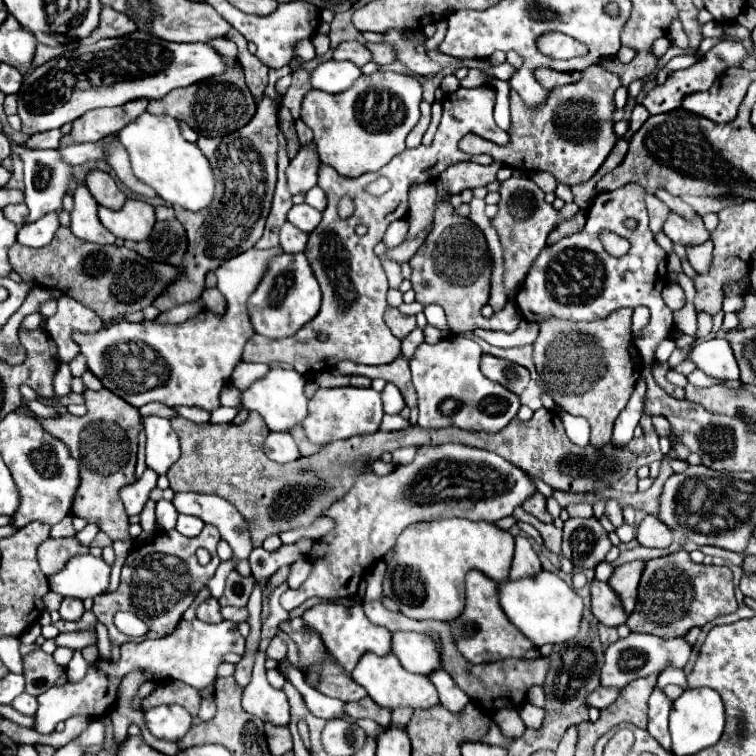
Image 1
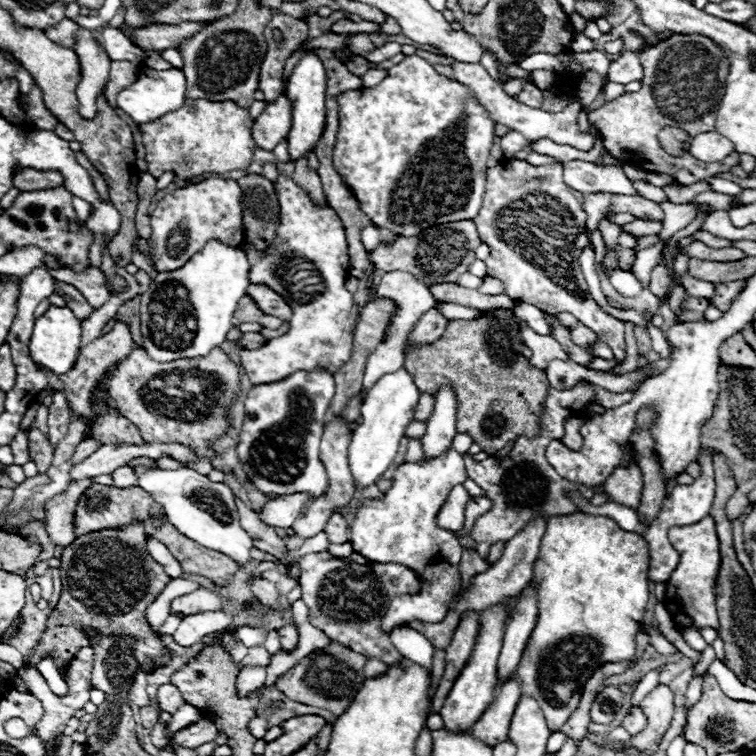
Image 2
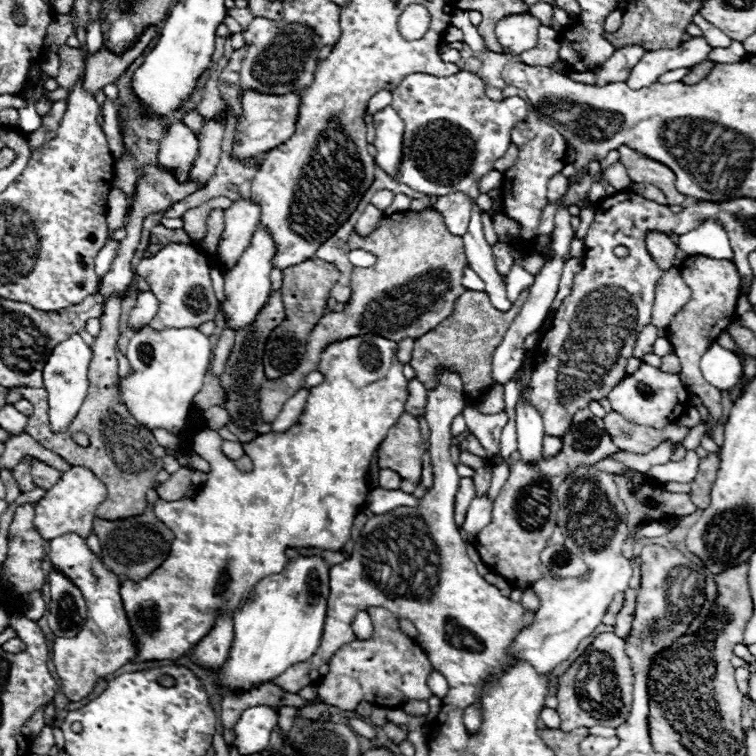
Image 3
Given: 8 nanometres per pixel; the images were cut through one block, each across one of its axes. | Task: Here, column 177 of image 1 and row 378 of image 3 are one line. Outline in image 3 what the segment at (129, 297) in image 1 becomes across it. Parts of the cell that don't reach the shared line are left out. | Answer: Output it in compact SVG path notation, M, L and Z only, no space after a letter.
M310 258L302 264L296 264L292 268L284 270L282 302L286 304L286 320L278 328L274 328L272 334L268 336L266 350L264 350L264 374L266 374L266 378L276 380L276 378L290 374L292 370L298 368L300 358L306 352L308 334L312 332L314 324L318 324L318 320L328 312L326 302L328 302L330 290L334 288L334 284L338 280L340 280L338 268L334 268L334 264L318 260L318 258Z

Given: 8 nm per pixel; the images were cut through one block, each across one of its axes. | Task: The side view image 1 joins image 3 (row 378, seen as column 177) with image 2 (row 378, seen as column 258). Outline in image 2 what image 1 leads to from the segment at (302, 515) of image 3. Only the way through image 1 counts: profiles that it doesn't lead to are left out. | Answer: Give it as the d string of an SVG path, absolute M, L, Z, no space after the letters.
M280 172L276 186L274 186L280 202L280 224L276 238L266 250L256 250L248 242L242 244L242 250L248 256L250 262L250 284L266 284L274 292L278 292L290 306L292 306L292 318L288 320L290 328L284 336L268 340L258 350L242 350L242 366L250 378L250 382L256 384L270 384L276 380L286 378L290 372L296 370L312 370L316 366L326 366L330 372L338 372L338 368L350 358L352 348L352 326L358 318L358 308L354 306L352 294L344 288L344 280L350 272L350 256L348 256L348 244L342 220L334 212L332 206L318 206L308 192L304 192L288 174Z

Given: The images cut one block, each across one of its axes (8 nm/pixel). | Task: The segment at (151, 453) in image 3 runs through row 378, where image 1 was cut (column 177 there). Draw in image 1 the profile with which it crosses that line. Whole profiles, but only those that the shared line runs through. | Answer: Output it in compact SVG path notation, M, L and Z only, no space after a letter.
M226 58L228 70L220 76L206 78L200 84L192 84L188 88L172 90L160 100L150 100L148 112L150 114L168 114L176 120L186 122L194 132L200 136L226 136L234 130L240 130L248 124L256 112L256 102L244 82L244 72L234 58Z

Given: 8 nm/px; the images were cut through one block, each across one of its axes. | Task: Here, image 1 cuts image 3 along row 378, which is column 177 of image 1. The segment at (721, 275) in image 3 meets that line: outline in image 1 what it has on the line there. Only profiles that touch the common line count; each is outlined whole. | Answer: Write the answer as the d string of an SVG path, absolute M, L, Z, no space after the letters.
M170 680L170 682L158 684L158 688L152 692L150 698L144 700L142 706L150 708L160 704L178 704L178 706L184 706L192 716L196 716L200 708L200 696L198 696L198 690L192 690L192 686Z

